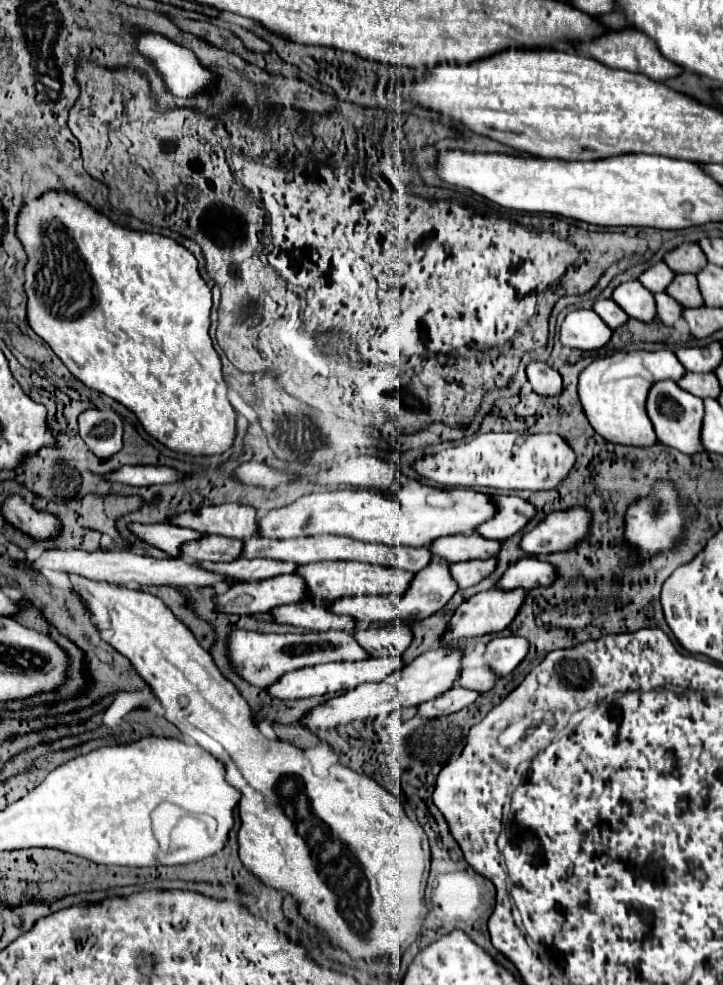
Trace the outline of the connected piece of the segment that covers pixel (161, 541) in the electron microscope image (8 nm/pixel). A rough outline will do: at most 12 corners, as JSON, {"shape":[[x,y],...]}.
{"shape":[[164,523],[130,529],[174,559],[184,543],[202,539],[194,529]]}

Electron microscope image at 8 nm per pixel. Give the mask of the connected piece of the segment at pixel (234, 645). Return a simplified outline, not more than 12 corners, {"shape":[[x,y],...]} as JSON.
{"shape":[[350,633],[230,635],[236,671],[270,687],[288,671],[370,655]]}

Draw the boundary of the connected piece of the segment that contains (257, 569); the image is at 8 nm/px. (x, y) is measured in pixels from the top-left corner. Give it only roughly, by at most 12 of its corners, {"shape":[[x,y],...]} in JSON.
{"shape":[[278,559],[198,563],[248,583],[292,575],[298,563]]}

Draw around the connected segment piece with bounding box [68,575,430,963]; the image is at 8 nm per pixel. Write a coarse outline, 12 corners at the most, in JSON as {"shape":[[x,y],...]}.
{"shape":[[68,577],[224,765],[238,855],[350,959],[428,915],[400,799],[266,739],[158,597]]}

